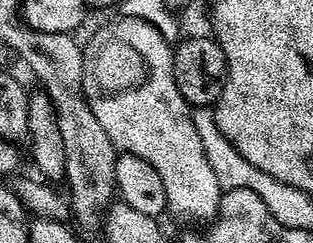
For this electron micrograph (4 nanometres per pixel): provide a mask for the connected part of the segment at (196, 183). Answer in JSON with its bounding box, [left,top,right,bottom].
[82,16,224,224]

